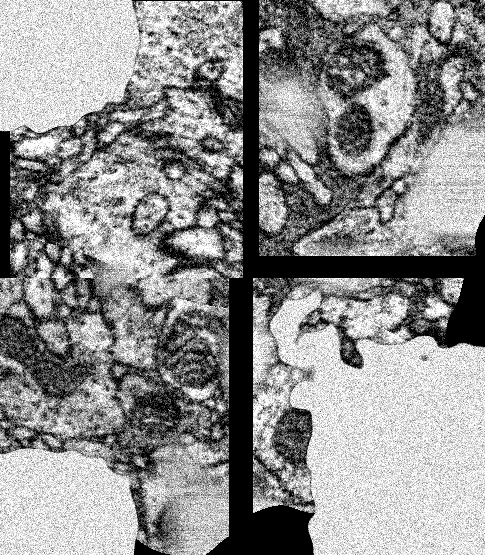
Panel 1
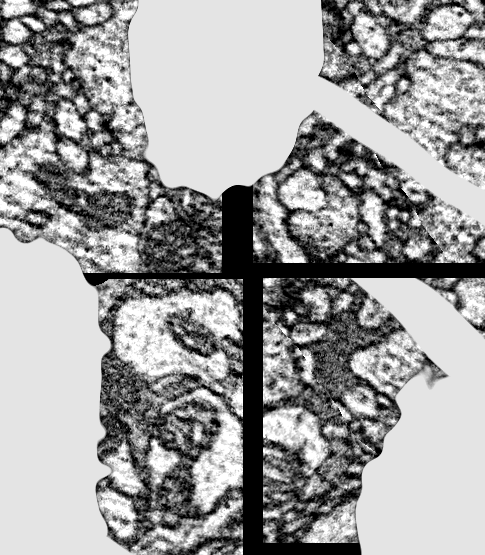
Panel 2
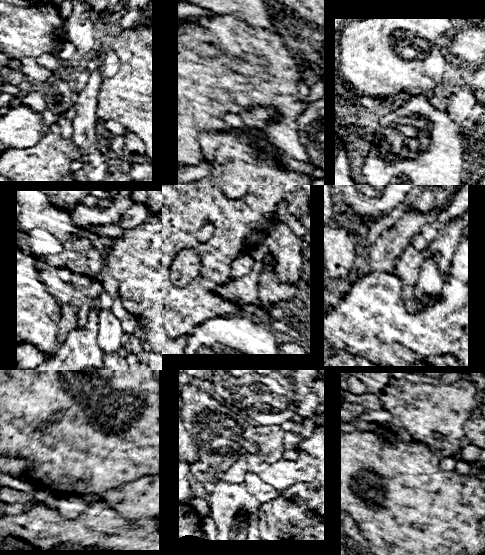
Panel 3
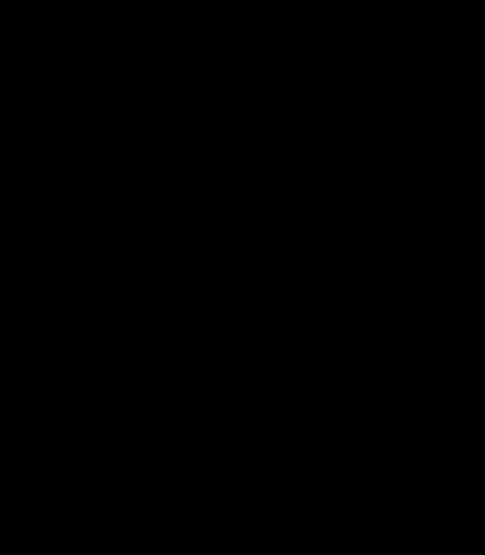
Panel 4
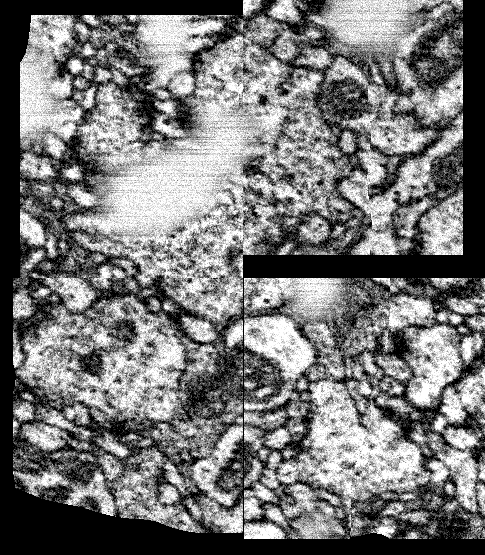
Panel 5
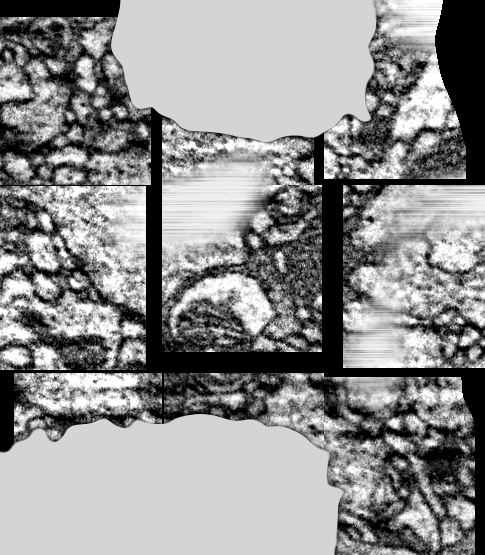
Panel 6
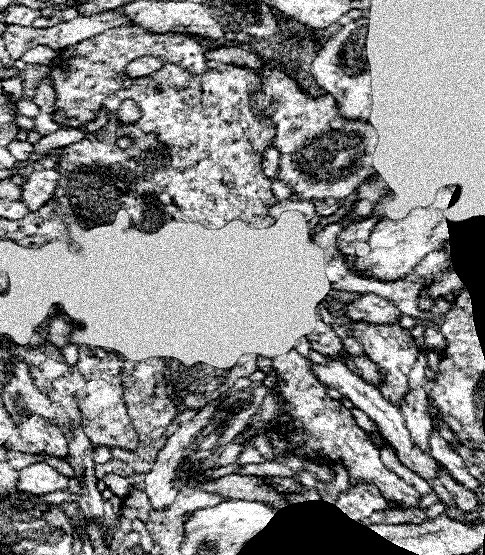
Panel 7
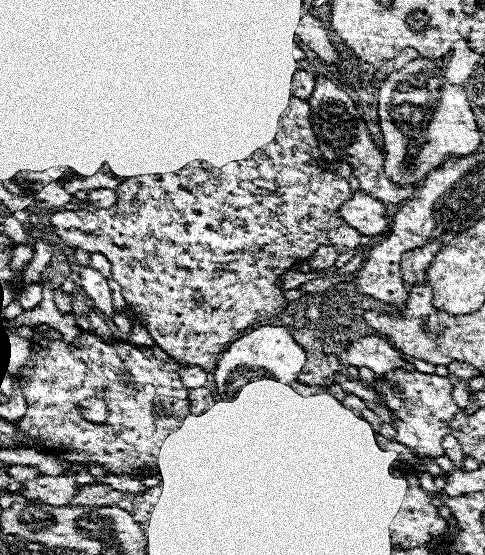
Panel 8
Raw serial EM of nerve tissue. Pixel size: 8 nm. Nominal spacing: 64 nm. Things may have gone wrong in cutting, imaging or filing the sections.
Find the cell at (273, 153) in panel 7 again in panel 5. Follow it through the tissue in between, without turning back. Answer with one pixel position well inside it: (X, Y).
(348, 143)

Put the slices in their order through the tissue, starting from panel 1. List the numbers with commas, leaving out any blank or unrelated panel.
1, 3, 2, 6, 8, 5, 7

